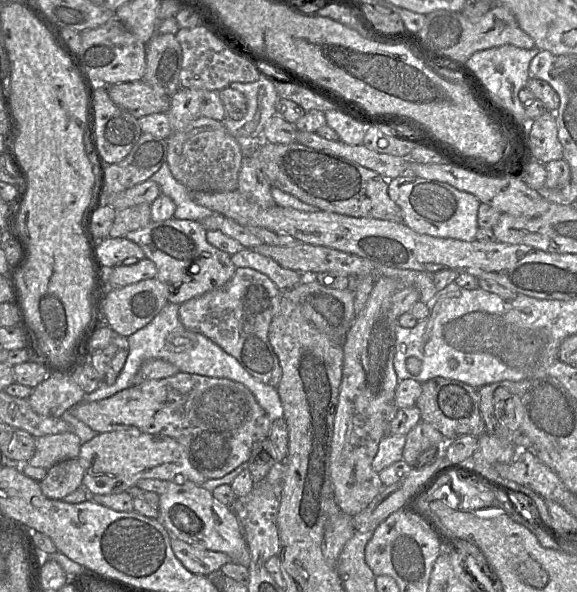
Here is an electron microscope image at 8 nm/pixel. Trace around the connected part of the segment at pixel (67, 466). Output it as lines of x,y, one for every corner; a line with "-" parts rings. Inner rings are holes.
78,458
55,464
47,470
46,477
39,482
43,494
56,500
62,500
82,485
84,469

